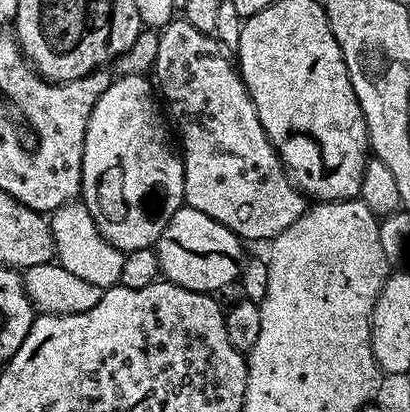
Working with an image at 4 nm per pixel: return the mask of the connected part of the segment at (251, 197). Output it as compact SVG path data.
M184 18L171 20L158 32L158 49L152 76L156 81L161 103L168 116L170 111L169 119L172 124L174 119L178 136L182 139L180 155L184 166L185 207L200 210L200 214L208 214L208 218L228 226L228 230L232 230L246 242L269 242L288 230L288 226L292 226L292 222L296 222L296 218L306 212L307 197L290 181L264 126L260 126L256 106L248 94L246 83L242 81L242 73L214 36L209 32L196 30L196 26L192 26Z

